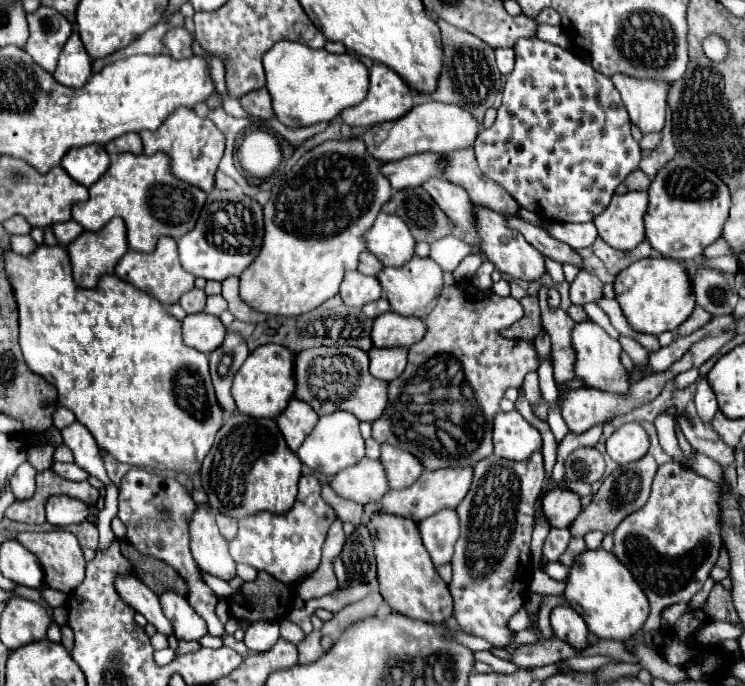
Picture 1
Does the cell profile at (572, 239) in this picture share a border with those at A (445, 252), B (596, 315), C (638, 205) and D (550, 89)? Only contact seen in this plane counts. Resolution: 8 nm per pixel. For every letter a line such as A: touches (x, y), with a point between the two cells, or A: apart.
A: apart
B: apart
C: touches (596, 228)
D: touches (568, 222)

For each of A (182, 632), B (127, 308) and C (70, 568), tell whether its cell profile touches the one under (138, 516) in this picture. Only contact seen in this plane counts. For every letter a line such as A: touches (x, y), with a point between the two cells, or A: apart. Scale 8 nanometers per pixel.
A: touches (196, 613)
B: touches (148, 469)
C: apart

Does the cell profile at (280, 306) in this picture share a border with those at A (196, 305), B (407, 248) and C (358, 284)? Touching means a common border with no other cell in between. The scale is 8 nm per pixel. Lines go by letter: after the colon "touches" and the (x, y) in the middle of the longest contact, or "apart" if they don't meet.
A: apart
B: touches (367, 229)
C: touches (343, 277)

